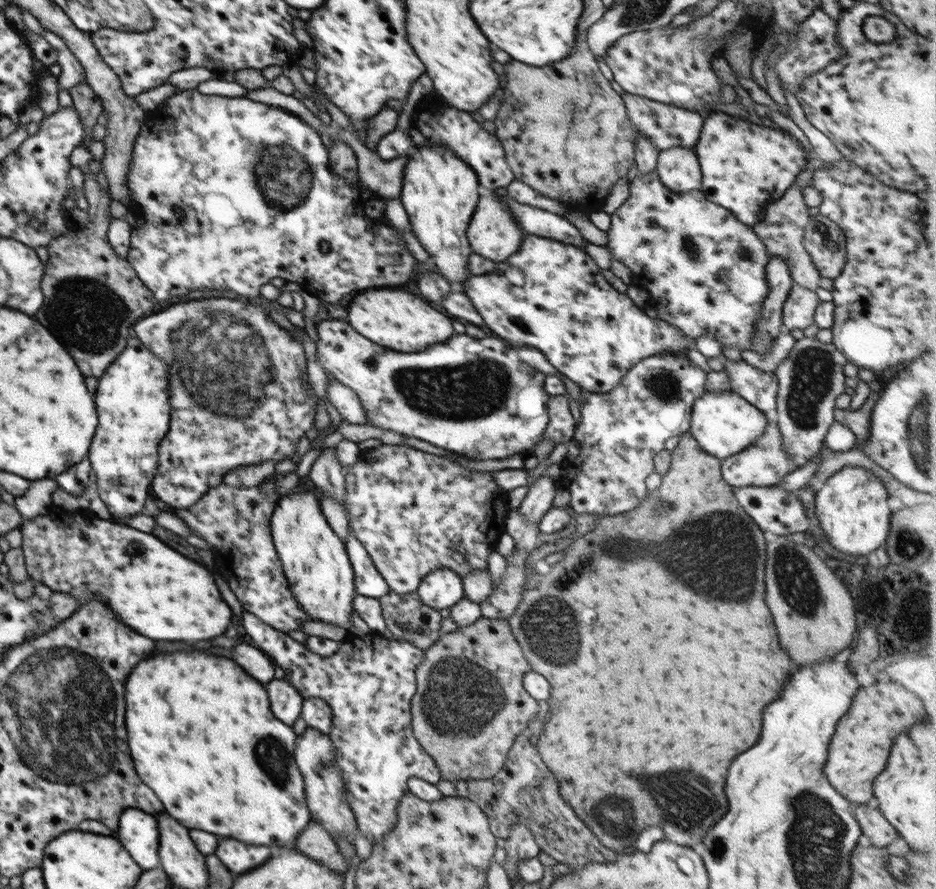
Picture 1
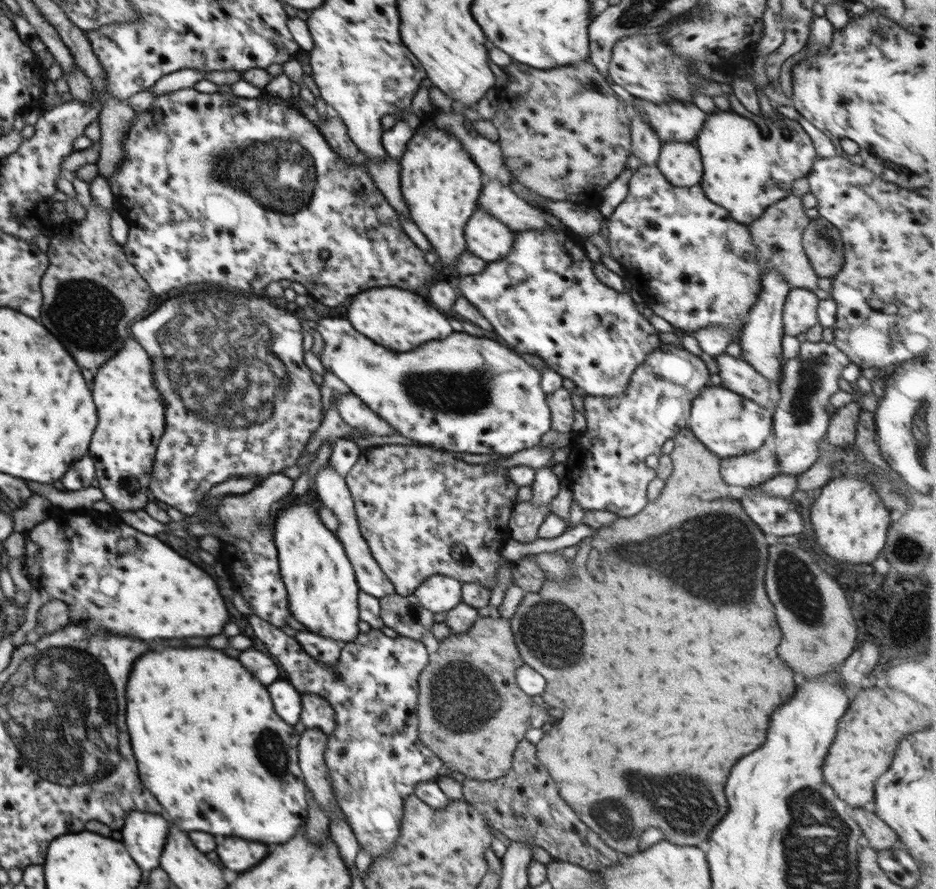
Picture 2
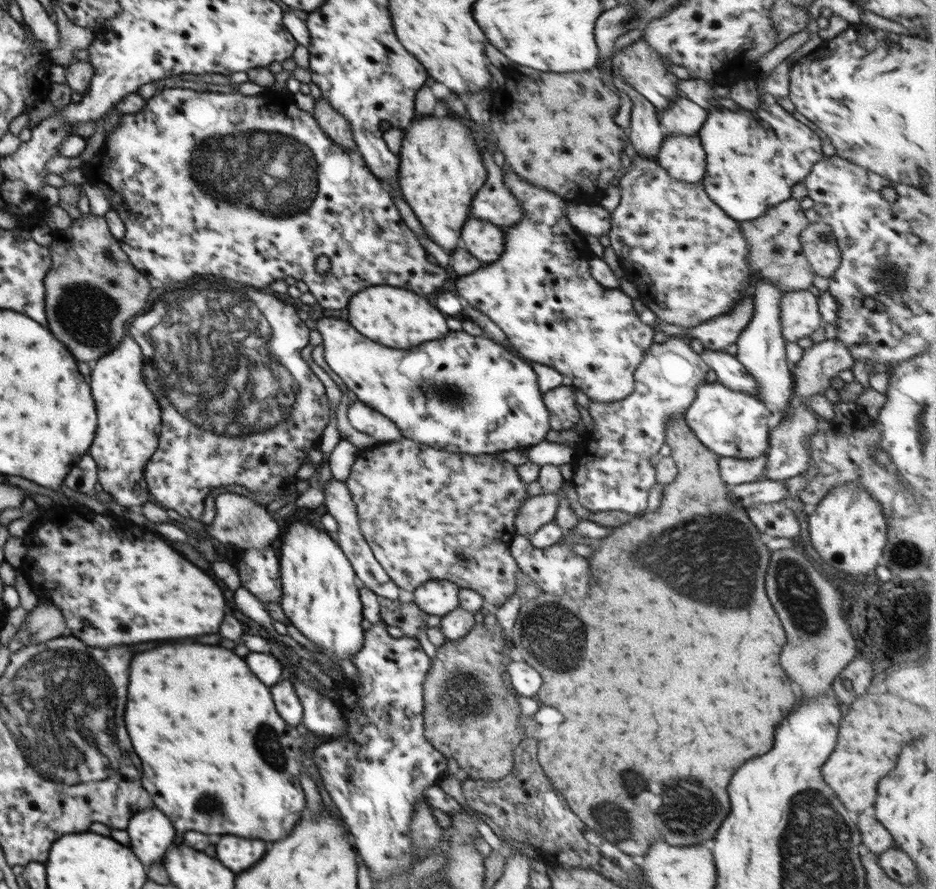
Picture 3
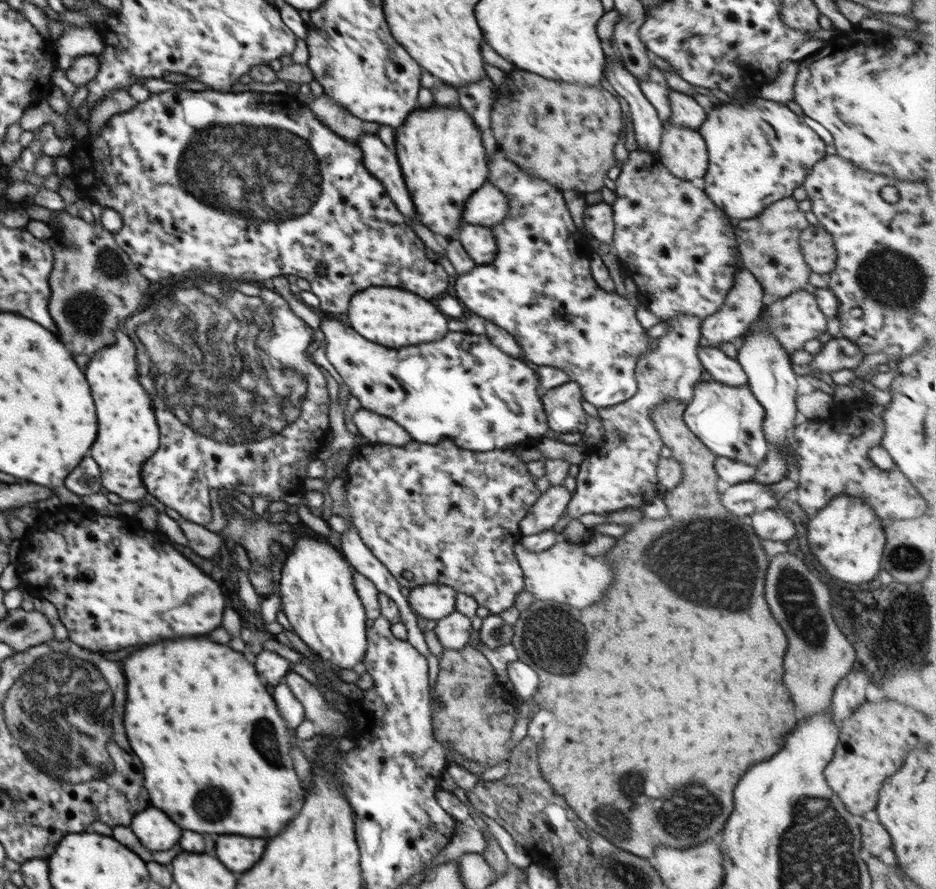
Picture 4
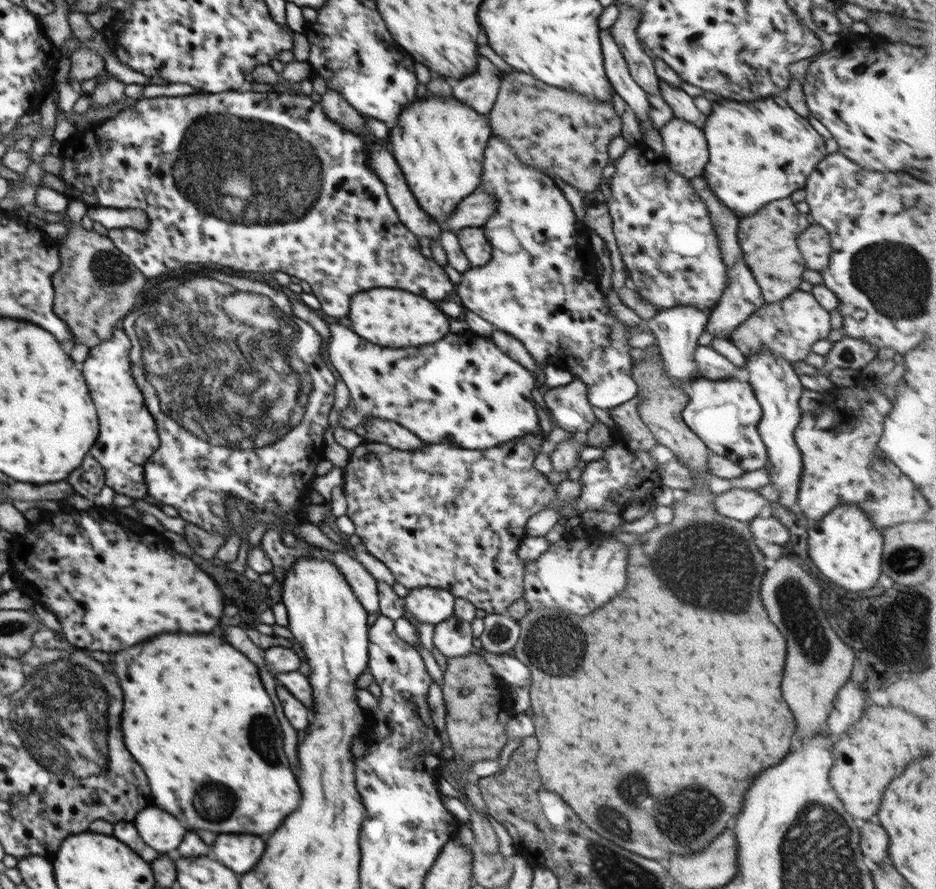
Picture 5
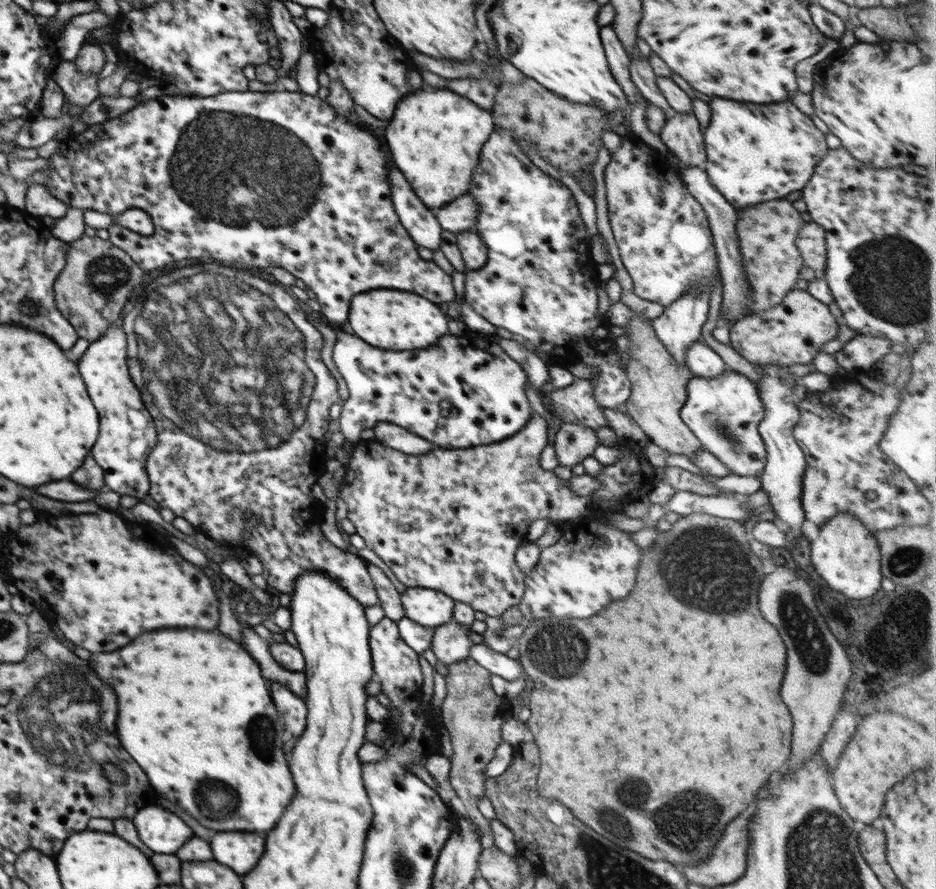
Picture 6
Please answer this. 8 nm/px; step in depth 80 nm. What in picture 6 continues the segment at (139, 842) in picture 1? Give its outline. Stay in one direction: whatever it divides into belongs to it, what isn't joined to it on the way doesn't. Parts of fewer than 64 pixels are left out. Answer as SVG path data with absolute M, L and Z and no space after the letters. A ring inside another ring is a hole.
M158 806L142 808L134 816L134 826L140 840L158 854L174 854L194 836L192 828L186 826L176 814Z

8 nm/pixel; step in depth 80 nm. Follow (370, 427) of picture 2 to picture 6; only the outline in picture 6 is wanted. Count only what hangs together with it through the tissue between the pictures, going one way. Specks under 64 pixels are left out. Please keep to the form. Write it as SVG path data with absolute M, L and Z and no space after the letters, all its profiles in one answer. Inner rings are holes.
M377 423L373 429L375 432L374 440L404 454L418 456L427 454L436 447L429 440L416 436L413 432L408 432L406 428L392 423Z

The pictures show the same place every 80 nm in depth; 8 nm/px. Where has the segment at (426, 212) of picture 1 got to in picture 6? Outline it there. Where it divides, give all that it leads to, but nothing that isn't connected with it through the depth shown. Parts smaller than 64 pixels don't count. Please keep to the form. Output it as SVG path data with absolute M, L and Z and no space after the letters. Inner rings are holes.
M430 87L426 90L414 90L398 104L394 117L384 130L384 138L392 155L392 164L406 177L418 198L430 210L437 210L466 194L474 169L480 162L482 146L494 132L491 110L482 110L482 107L448 88L434 90Z

